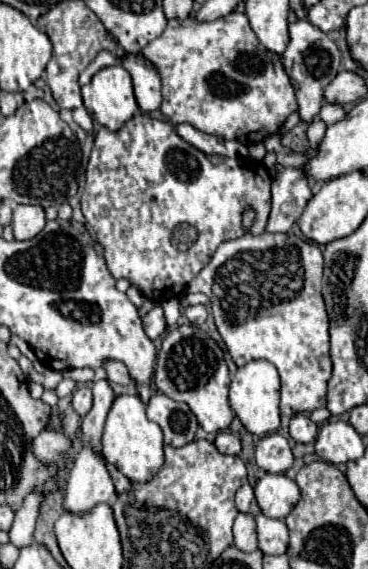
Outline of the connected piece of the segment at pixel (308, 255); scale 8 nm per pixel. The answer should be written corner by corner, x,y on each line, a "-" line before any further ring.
290,232
286,234
244,234
242,238
224,242
202,272
188,284
188,292
204,292
212,302
212,316
216,328
228,348
236,366
250,360
272,362
282,378
280,414
294,416
298,412
312,412
326,406
326,384
332,376
328,314
322,292
322,250

